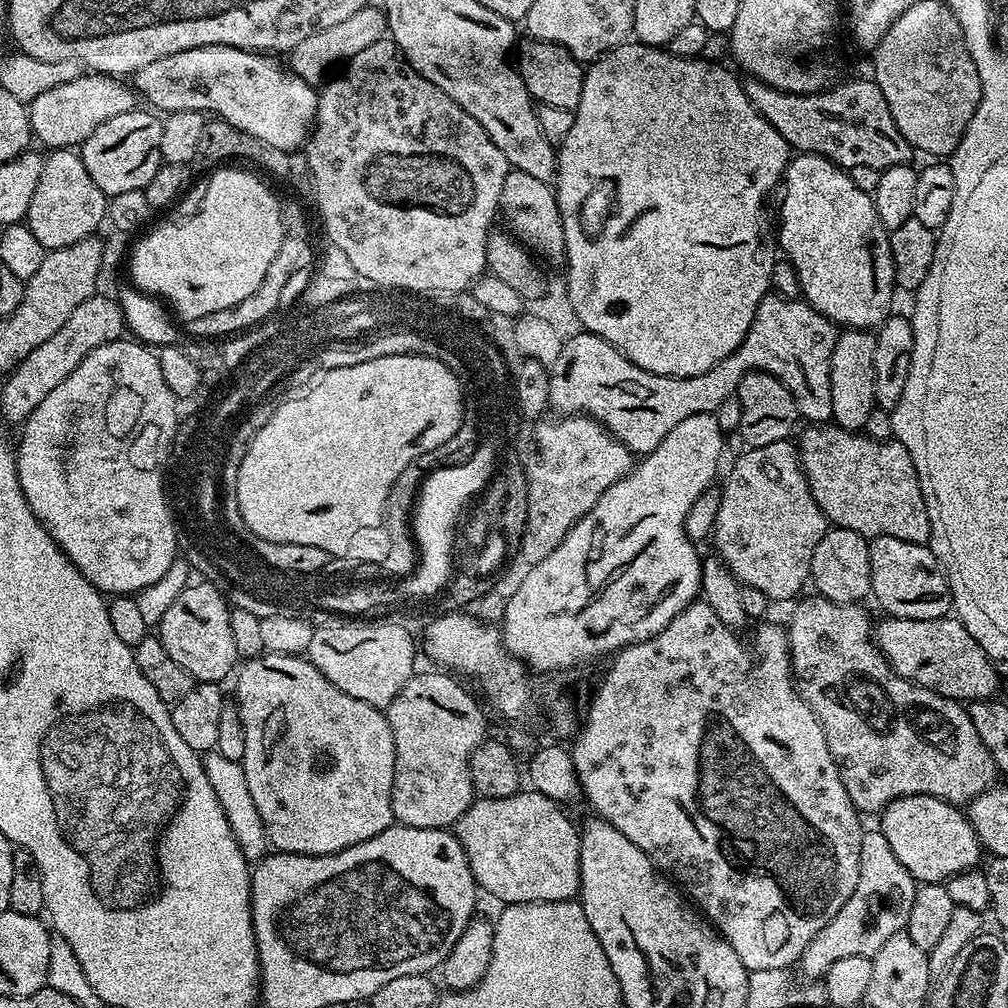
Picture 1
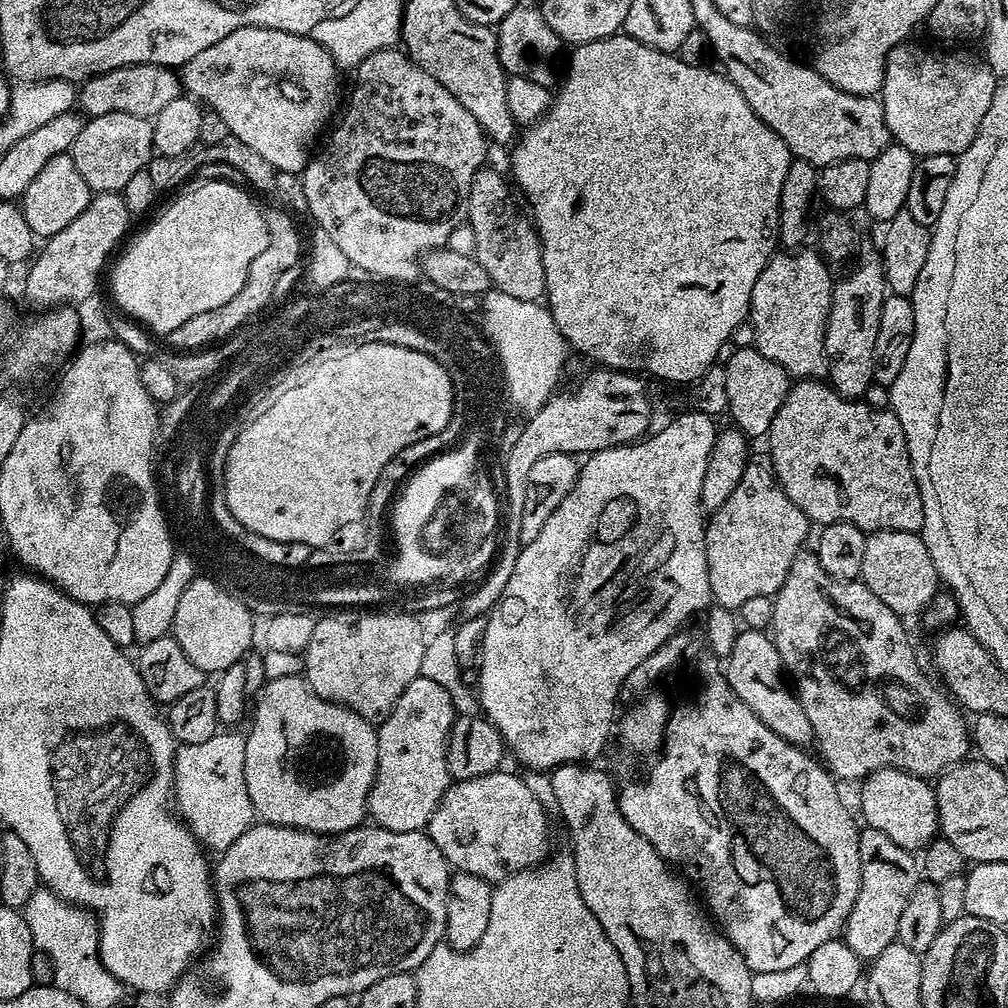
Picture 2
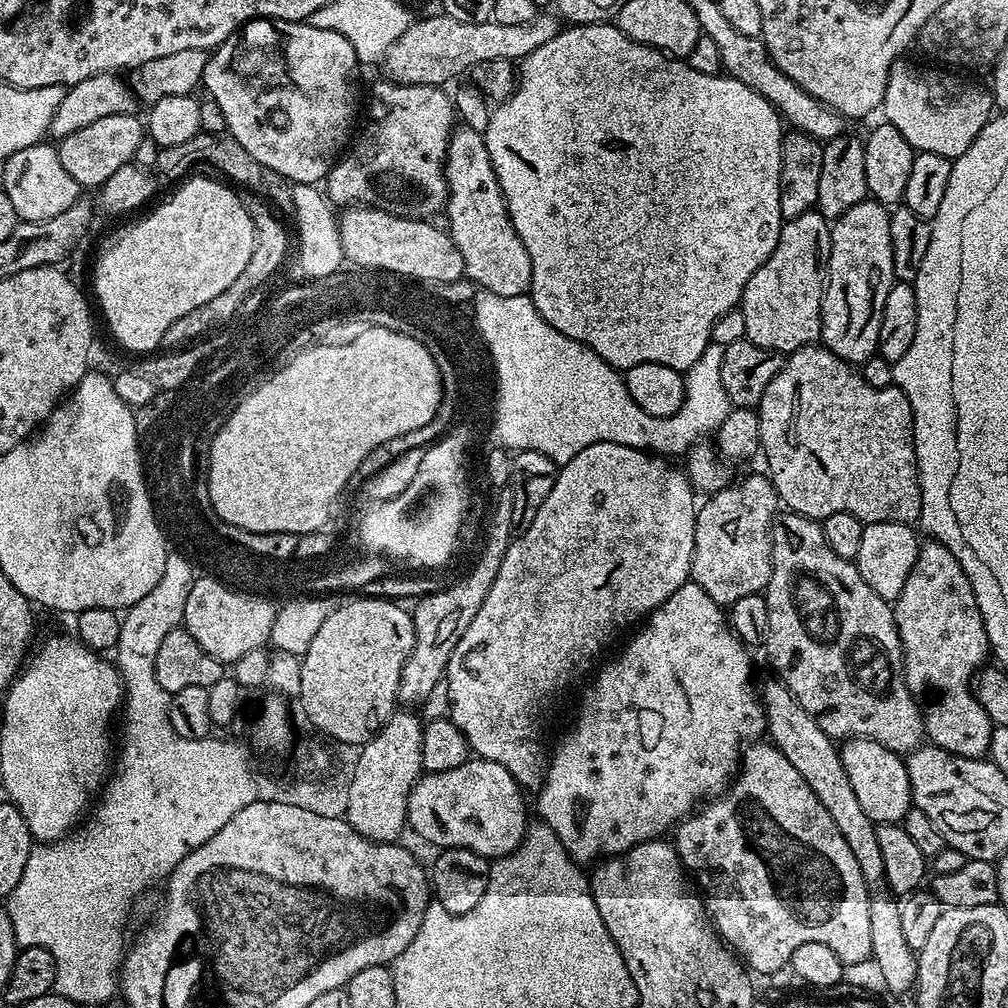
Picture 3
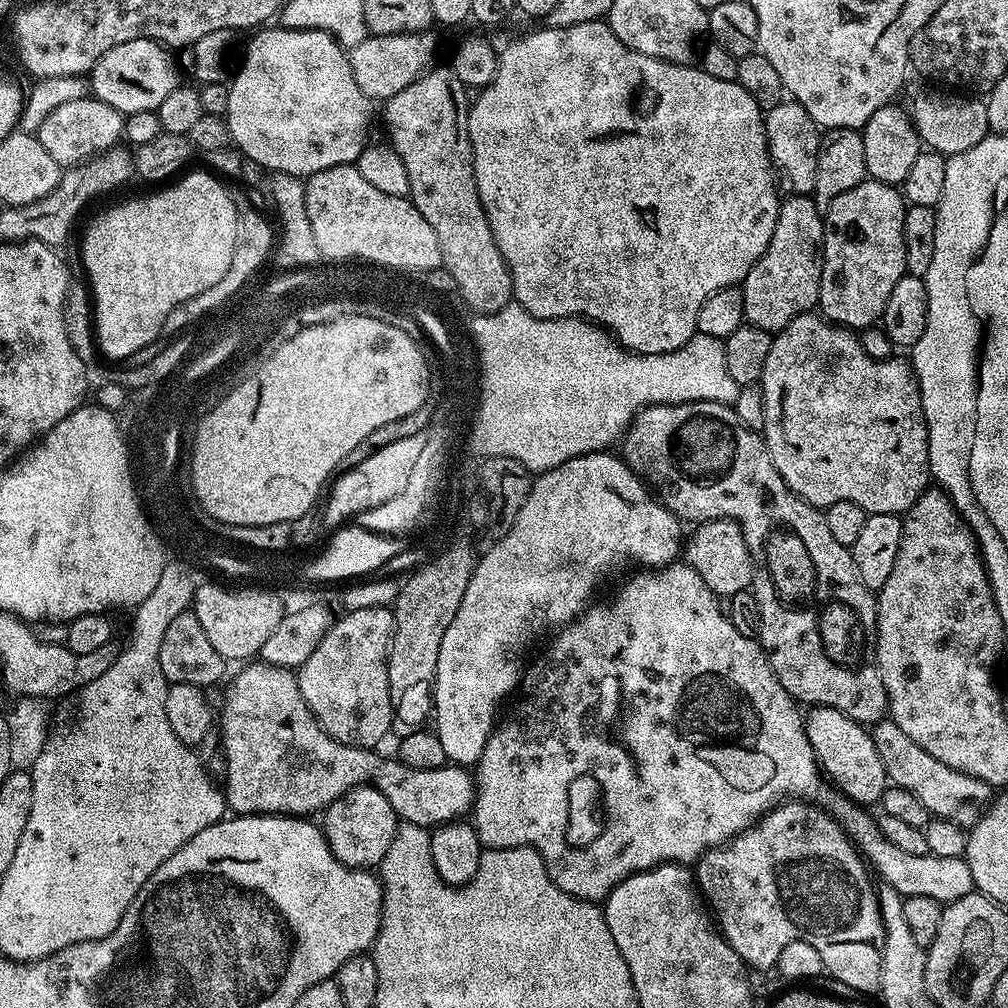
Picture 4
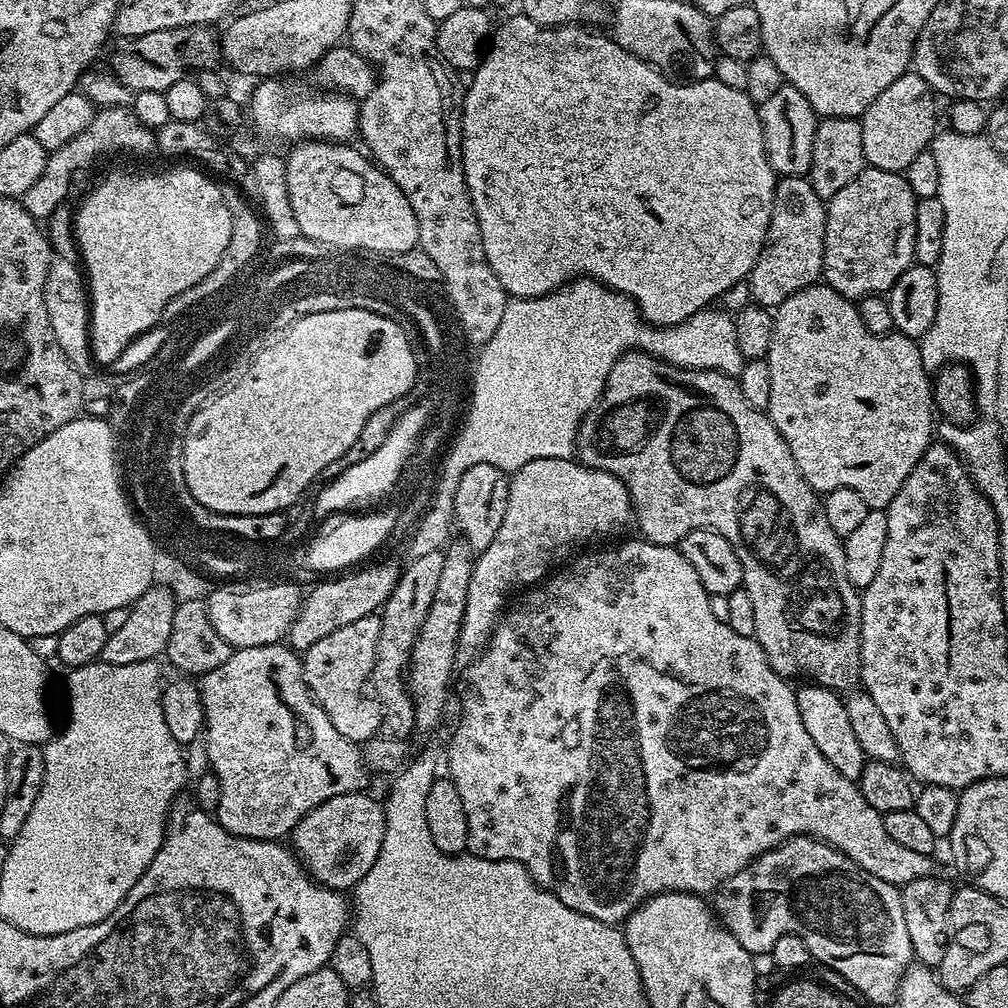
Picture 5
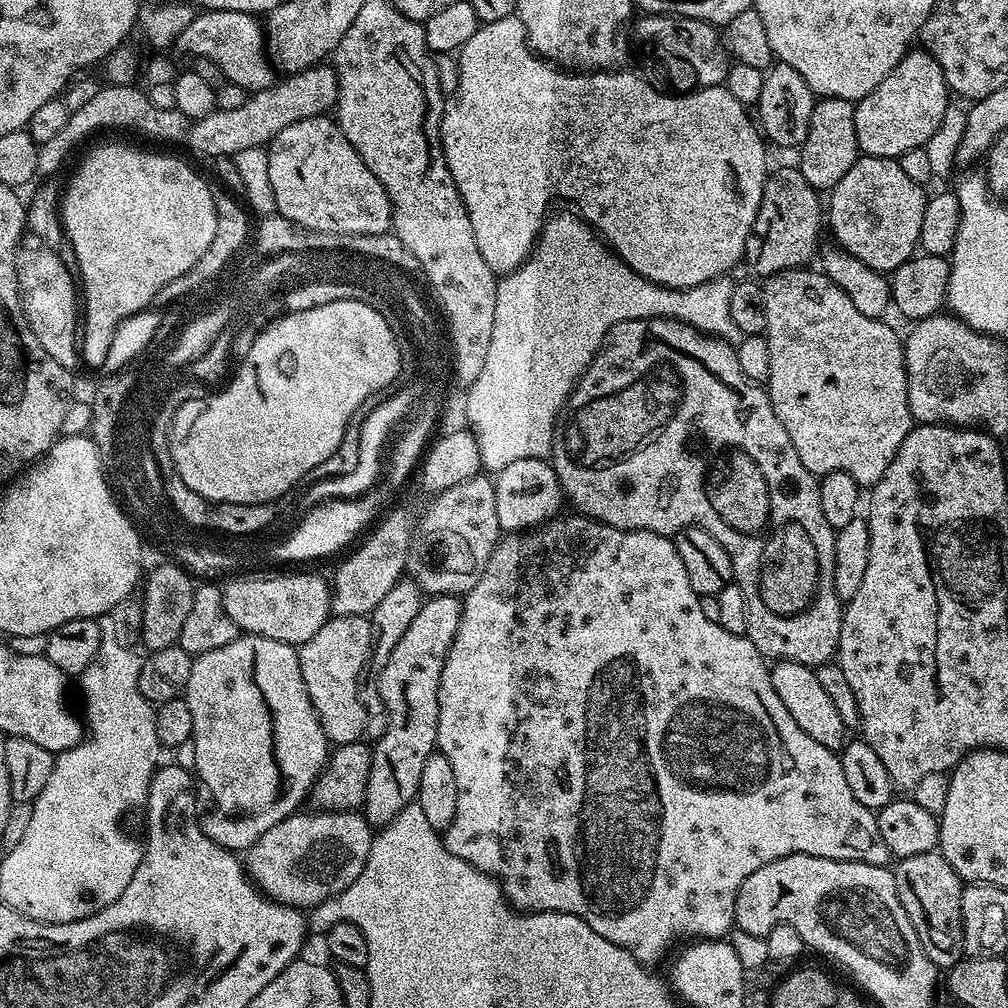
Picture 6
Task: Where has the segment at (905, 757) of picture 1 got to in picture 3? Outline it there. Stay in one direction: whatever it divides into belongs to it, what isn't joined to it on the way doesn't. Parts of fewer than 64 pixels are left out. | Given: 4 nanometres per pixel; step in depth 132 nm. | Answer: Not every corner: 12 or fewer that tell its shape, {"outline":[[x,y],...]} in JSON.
{"outline":[[817,521],[772,522],[775,679],[837,742],[924,713],[893,605]]}

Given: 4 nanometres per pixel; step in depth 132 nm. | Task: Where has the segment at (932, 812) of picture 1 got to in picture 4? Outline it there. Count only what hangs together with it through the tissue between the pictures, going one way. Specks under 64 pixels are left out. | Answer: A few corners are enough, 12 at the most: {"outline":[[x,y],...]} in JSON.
{"outline":[[807,709],[823,775],[853,804],[890,781],[871,731],[842,710]]}

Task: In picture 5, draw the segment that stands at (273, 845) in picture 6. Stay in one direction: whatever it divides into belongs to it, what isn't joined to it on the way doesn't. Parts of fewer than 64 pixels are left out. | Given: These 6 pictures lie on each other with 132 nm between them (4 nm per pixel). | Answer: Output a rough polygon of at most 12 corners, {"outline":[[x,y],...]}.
{"outline":[[361,790],[292,829],[317,884],[351,890],[382,850],[384,806]]}

